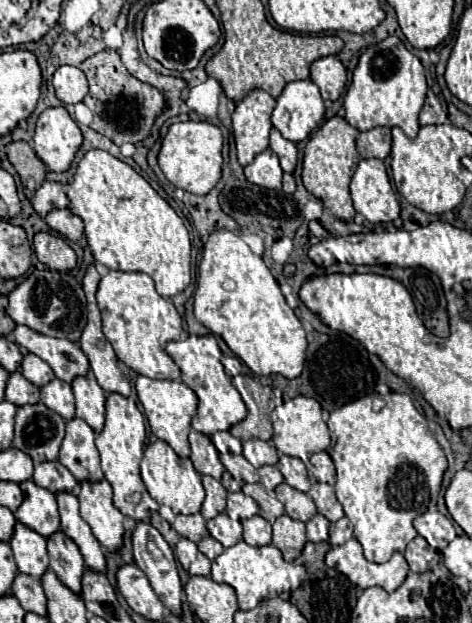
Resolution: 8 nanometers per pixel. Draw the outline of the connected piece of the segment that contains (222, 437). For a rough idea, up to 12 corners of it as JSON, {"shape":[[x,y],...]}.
{"shape":[[227,431],[209,438],[220,454],[242,454],[242,443]]}

